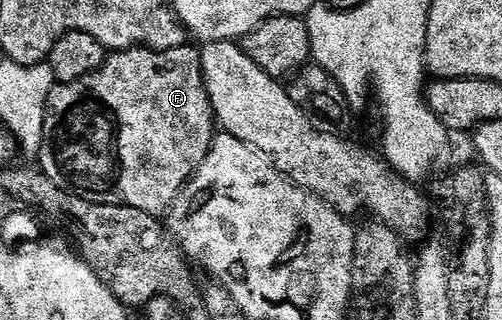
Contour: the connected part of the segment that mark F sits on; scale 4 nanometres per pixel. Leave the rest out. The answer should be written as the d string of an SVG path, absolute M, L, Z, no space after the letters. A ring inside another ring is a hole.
M187 44L177 46L171 50L159 51L145 48L116 50L107 57L100 68L96 68L96 72L92 72L75 82L63 82L55 85L46 101L42 147L36 151L36 158L39 162L37 162L37 165L40 167L42 174L48 176L48 180L52 180L52 184L56 184L67 190L69 194L75 194L89 202L140 208L140 212L148 212L155 216L165 215L173 202L178 199L178 193L186 187L190 177L200 168L204 156L208 156L210 145L216 137L214 110L210 106L204 76L202 75L202 55L197 49L193 50L192 46Z

